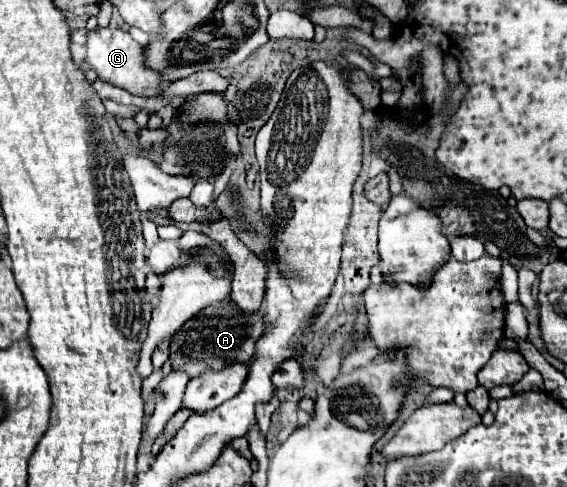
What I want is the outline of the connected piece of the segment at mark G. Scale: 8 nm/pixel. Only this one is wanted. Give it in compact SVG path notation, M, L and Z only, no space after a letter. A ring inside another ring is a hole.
M102 29L90 31L86 41L86 63L98 73L98 79L124 87L126 91L140 97L160 97L164 93L166 77L154 69L150 69L144 61L144 47L136 43L130 33L122 29Z

